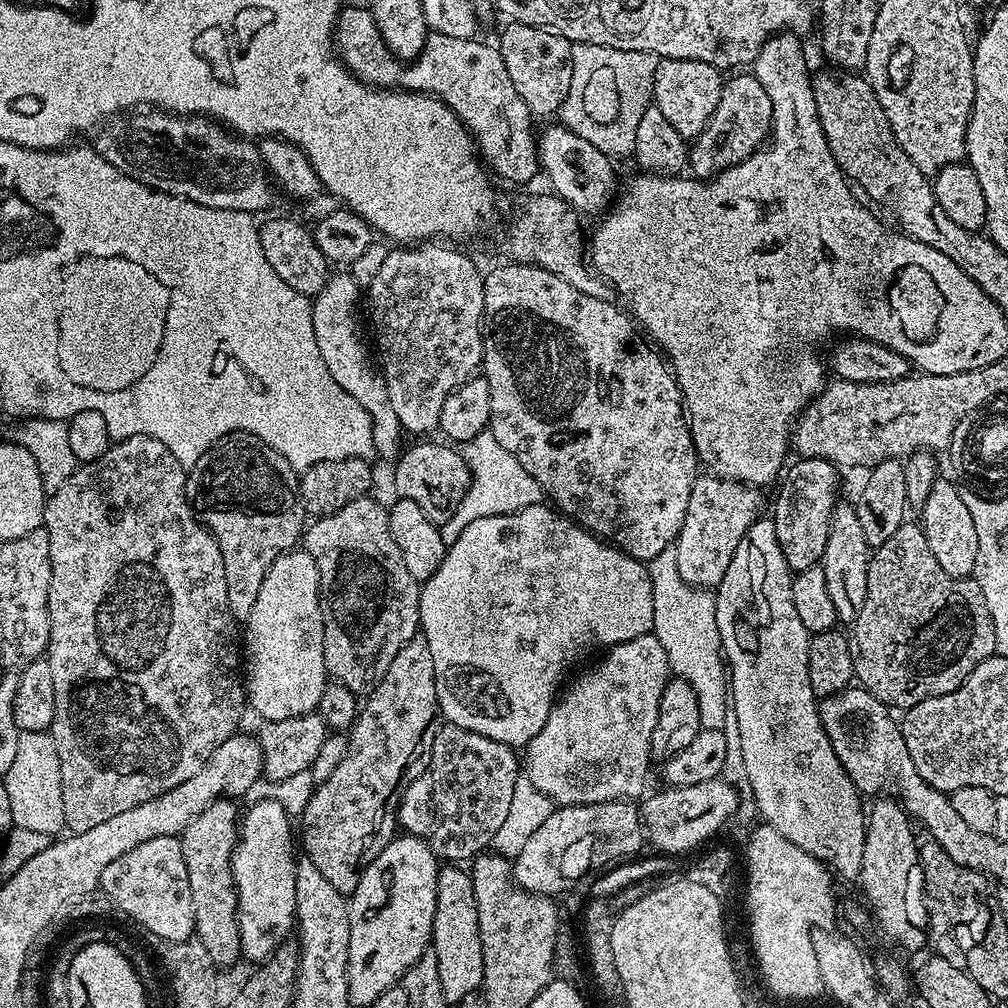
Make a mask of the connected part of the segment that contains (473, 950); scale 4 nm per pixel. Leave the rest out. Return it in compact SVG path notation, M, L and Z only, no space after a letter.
M460 866L441 867L438 874L438 898L434 910L434 926L430 951L438 958L438 975L442 981L442 994L449 1006L459 1005L461 1000L479 993L484 982L484 967L482 966L482 938L478 930L478 906L474 902L474 882L467 871Z

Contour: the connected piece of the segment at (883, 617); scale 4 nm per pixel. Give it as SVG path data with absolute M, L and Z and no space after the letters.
M906 522L894 535L886 538L880 548L872 552L872 561L868 563L868 581L866 582L866 602L862 602L862 610L855 620L851 621L852 632L847 633L848 645L850 646L850 662L854 662L854 677L859 687L864 688L876 699L886 704L892 710L907 710L918 706L918 702L926 702L926 698L934 698L942 694L950 694L970 678L974 666L986 658L990 658L996 652L996 635L994 634L994 618L990 618L990 606L986 606L986 597L982 595L982 586L974 578L963 576L954 578L942 570L940 563L934 559L930 546L924 537L924 529L919 523Z

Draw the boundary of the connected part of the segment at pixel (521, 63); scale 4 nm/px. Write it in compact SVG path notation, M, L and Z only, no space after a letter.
M515 22L507 26L509 28L501 34L498 47L502 62L506 62L506 74L510 74L510 82L514 82L514 90L518 90L518 95L522 102L526 102L533 117L555 117L570 90L572 41L551 32L549 28L535 28Z

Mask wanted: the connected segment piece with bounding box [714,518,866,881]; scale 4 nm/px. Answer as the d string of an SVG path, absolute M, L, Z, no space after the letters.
M772 519L753 522L746 539L734 550L734 558L730 558L730 567L722 582L714 589L720 647L730 673L730 712L740 735L744 776L752 787L754 807L763 823L774 826L774 830L790 838L794 846L802 846L806 854L828 865L837 877L855 881L860 875L864 853L866 808L860 805L861 793L835 756L830 738L820 724L818 697L810 686L810 633L802 626L798 610L794 610L793 575L782 554L782 546L778 546Z

